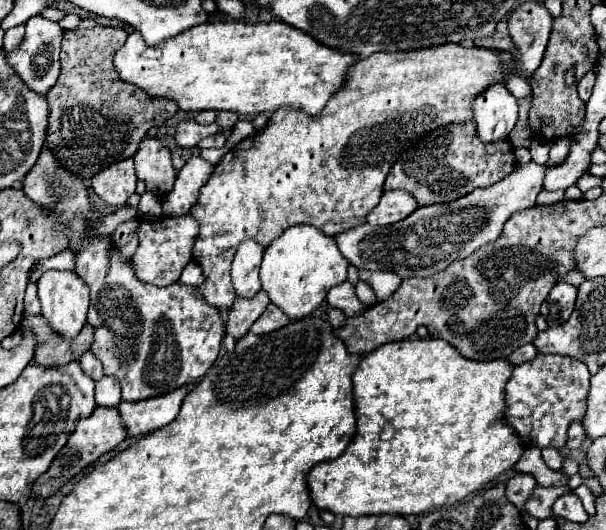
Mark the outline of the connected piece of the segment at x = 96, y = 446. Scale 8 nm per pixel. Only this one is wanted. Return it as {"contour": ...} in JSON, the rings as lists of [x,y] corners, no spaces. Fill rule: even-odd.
{"contour":[[[95,407],[95,411],[89,417],[79,419],[79,423],[77,423],[73,435],[69,437],[67,445],[57,453],[57,457],[53,459],[53,463],[45,471],[45,475],[41,475],[37,479],[37,483],[33,483],[31,497],[33,499],[47,499],[47,497],[55,495],[65,483],[69,483],[75,475],[79,475],[87,465],[91,465],[103,453],[113,451],[123,439],[125,439],[125,427],[121,425],[119,411],[117,409],[109,409],[109,407]]]}

